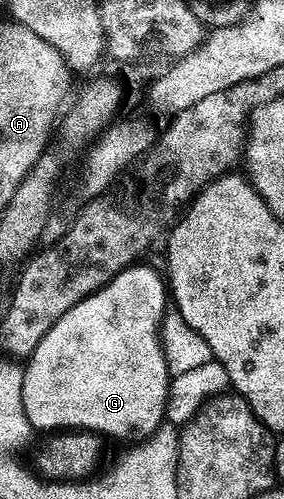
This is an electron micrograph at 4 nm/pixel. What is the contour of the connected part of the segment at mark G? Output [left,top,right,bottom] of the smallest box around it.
[21,262,171,438]

